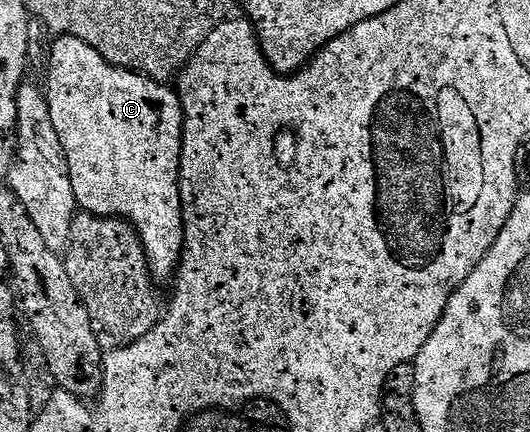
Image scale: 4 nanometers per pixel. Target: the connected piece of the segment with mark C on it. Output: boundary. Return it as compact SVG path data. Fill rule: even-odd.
M58 37L55 40L55 45L50 49L50 66L46 69L46 85L44 84L44 92L46 95L46 102L48 103L48 111L52 117L52 127L56 129L56 135L60 141L60 147L62 153L66 157L66 170L70 176L70 183L72 185L72 191L74 192L74 204L83 213L91 213L97 217L115 217L119 221L127 221L128 224L134 227L134 230L138 233L138 238L142 240L142 250L146 253L146 265L150 268L151 274L158 275L158 273L170 273L173 274L177 270L181 259L182 251L184 248L184 234L182 232L182 196L178 194L178 156L182 154L182 104L178 101L177 92L169 84L154 81L151 77L144 77L140 73L133 73L131 69L121 69L115 65L108 64L102 56L92 47L88 47L88 43L84 43L80 39L75 37Z

